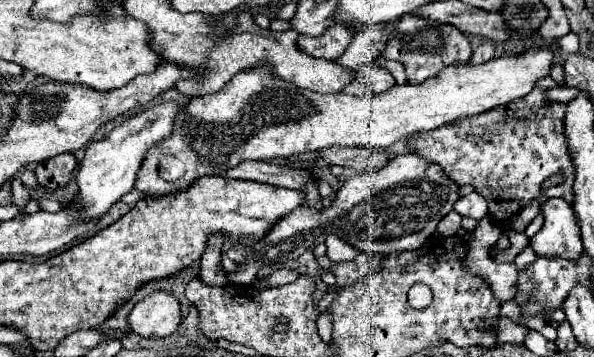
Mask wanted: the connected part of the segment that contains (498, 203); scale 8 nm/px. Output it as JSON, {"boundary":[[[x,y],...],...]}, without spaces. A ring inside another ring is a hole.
{"boundary":[[[535,88],[523,100],[465,118],[459,126],[441,126],[433,132],[415,134],[407,144],[419,156],[441,164],[445,174],[459,186],[473,184],[475,190],[487,200],[489,216],[503,222],[535,198],[545,202],[547,198],[557,196],[573,202],[571,186],[575,174],[563,136],[563,114],[563,102],[549,102],[545,90]],[[555,174],[561,174],[565,180],[549,190],[541,190],[541,184]]]}

